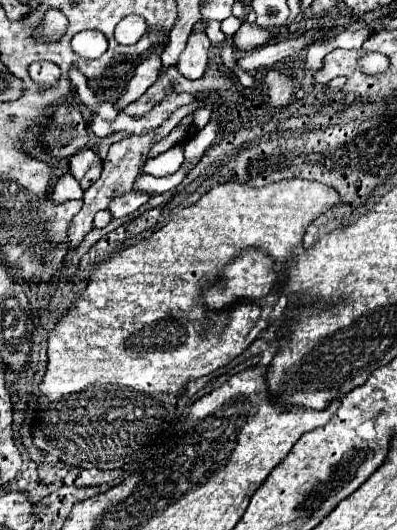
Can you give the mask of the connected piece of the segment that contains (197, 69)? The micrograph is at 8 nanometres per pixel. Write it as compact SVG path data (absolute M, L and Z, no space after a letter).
M204 31L192 33L188 37L186 49L180 55L180 61L176 69L186 77L186 79L200 79L206 71L208 65L208 49L210 49L210 39Z

